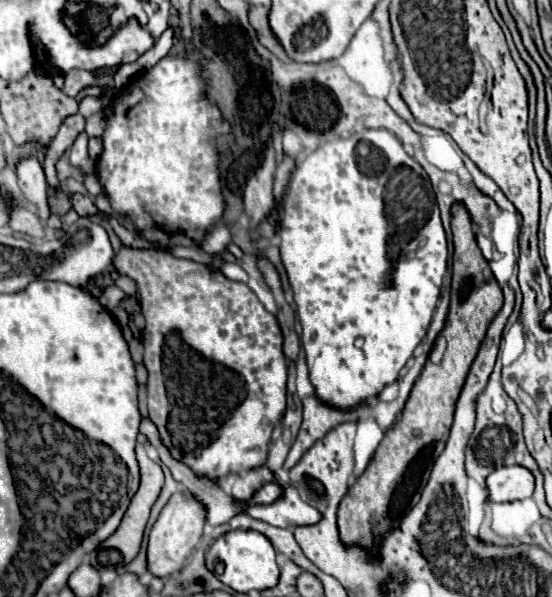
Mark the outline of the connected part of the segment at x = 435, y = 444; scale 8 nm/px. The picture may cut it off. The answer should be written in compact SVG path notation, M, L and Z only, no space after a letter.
M462 205L452 207L452 241L454 273L450 311L442 329L442 335L448 341L444 357L438 365L426 361L400 419L392 429L386 431L366 471L356 479L346 497L340 501L338 531L344 545L360 545L370 551L374 543L380 545L384 533L388 533L388 529L396 529L396 525L400 525L404 519L404 513L408 513L408 509L420 501L420 493L428 483L432 465L448 441L454 405L464 385L466 373L478 353L480 341L484 339L490 321L496 317L504 303L502 291L490 271L490 265L478 249L470 215Z

